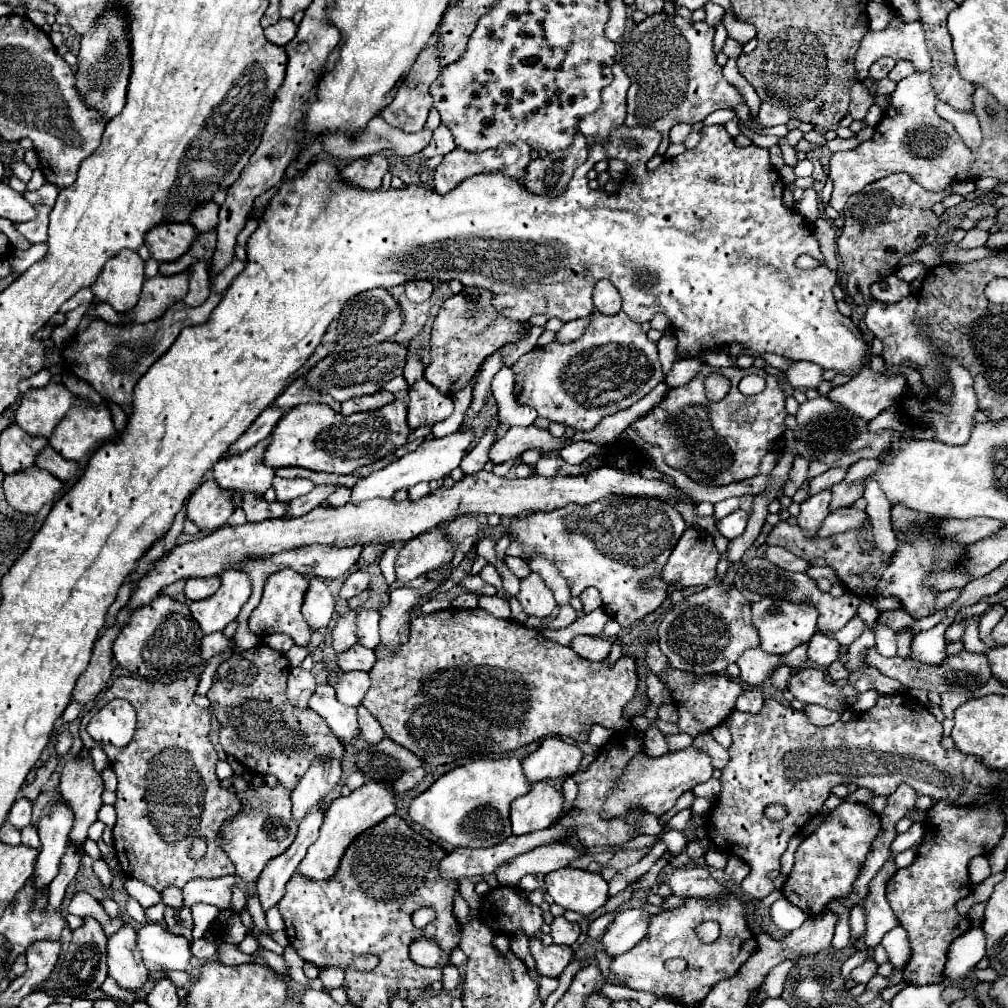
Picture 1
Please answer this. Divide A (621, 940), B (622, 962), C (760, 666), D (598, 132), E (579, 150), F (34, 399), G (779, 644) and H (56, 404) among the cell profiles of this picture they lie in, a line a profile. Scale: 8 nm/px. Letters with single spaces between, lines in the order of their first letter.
A
B
C
D
E
F H
G

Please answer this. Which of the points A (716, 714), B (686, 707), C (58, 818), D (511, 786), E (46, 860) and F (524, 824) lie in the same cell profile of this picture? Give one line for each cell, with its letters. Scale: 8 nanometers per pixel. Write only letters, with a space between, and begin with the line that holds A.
A B
C E
D
F

